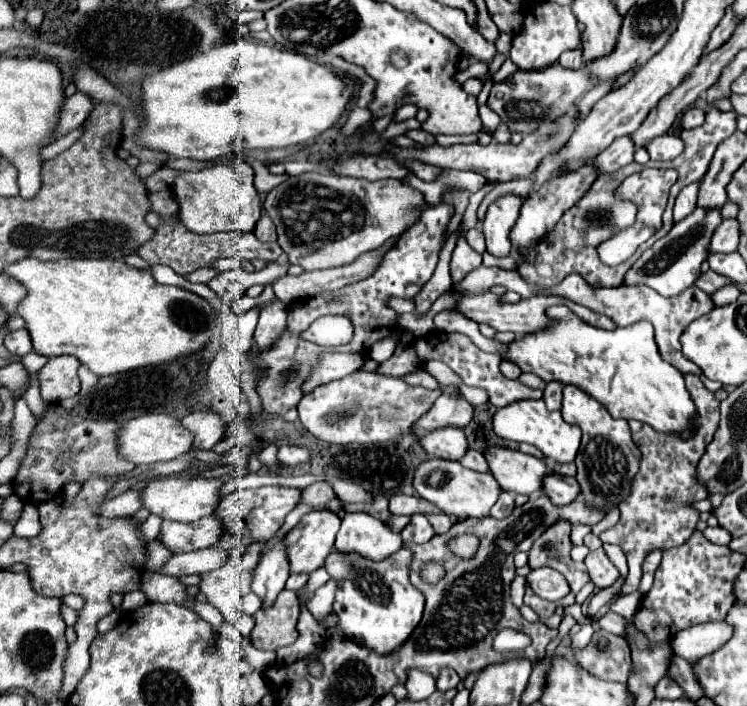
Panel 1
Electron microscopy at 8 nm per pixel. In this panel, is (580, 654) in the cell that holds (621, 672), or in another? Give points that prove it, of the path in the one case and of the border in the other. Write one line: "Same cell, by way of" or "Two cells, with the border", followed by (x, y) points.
Same cell, by way of (601, 659)

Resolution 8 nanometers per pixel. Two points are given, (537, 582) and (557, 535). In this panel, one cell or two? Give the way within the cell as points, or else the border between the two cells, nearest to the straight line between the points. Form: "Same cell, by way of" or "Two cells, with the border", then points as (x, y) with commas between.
Two cells, with the border (532, 570), (550, 567), (559, 571), (567, 580), (571, 592)

